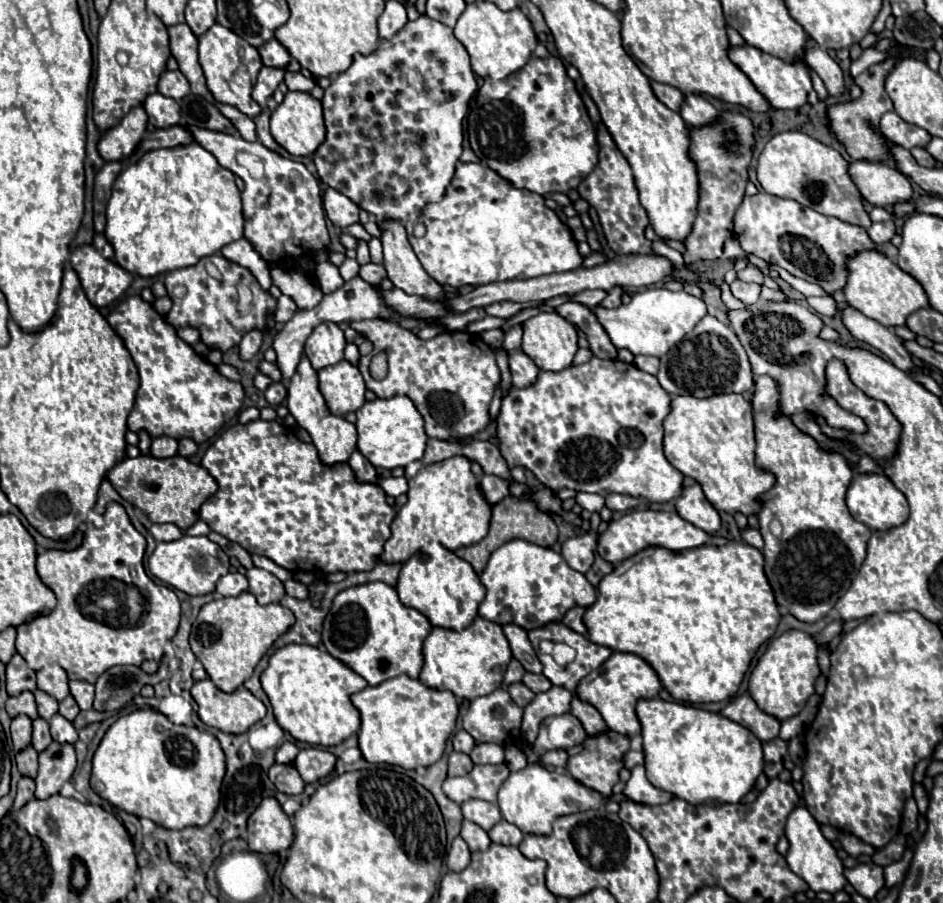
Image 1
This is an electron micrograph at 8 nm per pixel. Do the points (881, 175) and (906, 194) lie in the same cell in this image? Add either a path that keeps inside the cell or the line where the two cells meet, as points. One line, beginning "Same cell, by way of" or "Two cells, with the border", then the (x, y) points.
Same cell, by way of (894, 191)

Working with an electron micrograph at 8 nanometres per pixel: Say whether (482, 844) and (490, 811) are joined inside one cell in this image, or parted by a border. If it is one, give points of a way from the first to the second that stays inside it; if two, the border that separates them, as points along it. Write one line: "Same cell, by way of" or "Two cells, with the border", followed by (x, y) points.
Two cells, with the border (463, 819), (470, 820), (470, 822), (478, 824), (478, 826), (481, 826), (484, 830), (488, 831)

